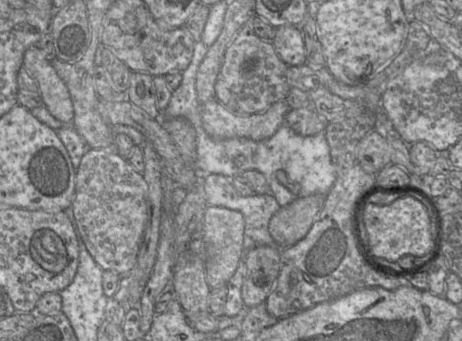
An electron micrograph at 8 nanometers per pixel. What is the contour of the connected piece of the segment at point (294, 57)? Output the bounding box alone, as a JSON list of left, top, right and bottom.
[271,25,306,67]

